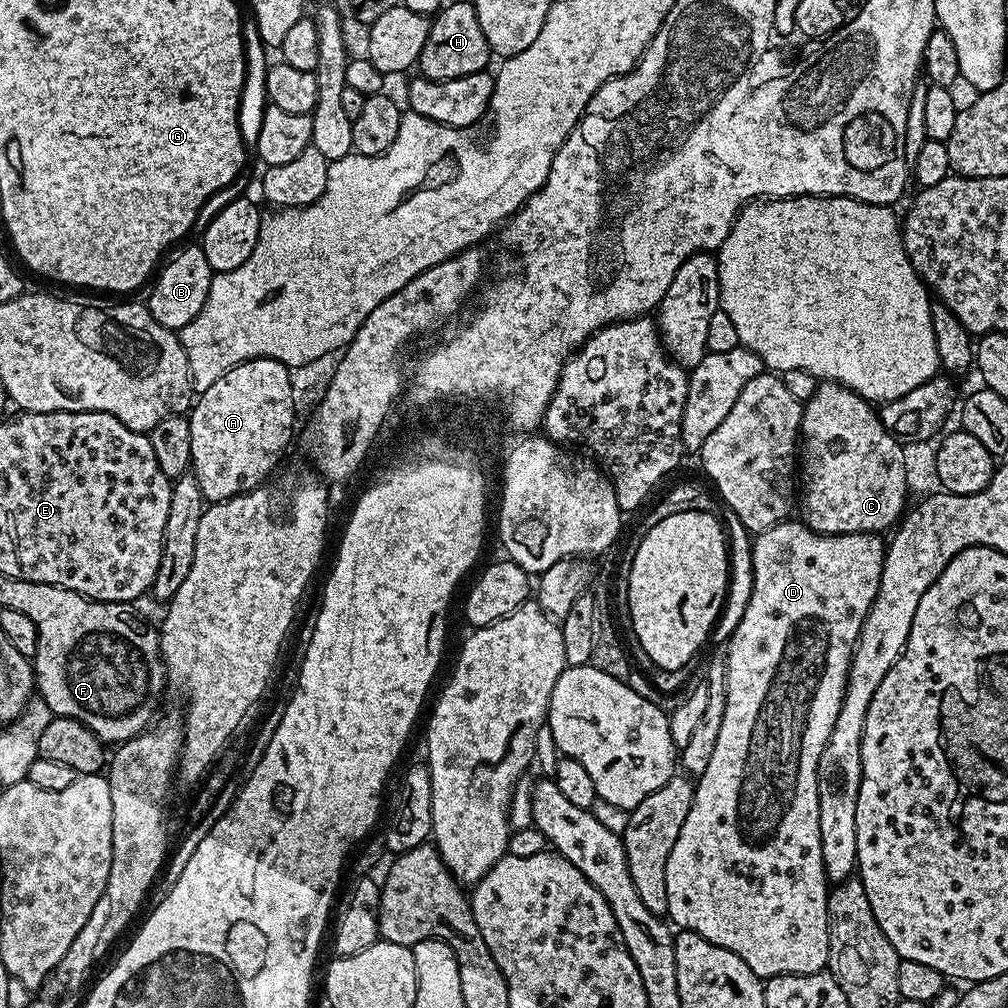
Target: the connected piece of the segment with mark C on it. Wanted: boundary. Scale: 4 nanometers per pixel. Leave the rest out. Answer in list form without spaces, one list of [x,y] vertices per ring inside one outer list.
[[[820,382],[817,385],[812,397],[803,401],[804,413],[800,419],[803,523],[826,536],[855,532],[887,533],[901,519],[906,508],[908,464],[904,461],[905,445],[891,436],[886,426],[882,426],[879,411],[854,390],[835,382]]]

